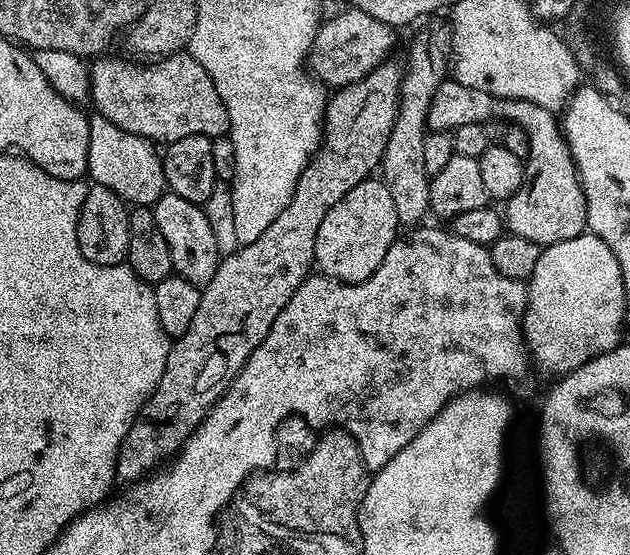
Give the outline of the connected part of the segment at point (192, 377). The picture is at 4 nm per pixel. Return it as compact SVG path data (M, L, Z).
M387 59L362 80L334 91L328 97L320 145L303 170L291 202L287 202L283 214L279 214L275 222L271 222L271 226L267 226L263 234L255 238L255 242L242 244L237 251L226 255L215 270L215 278L211 278L211 282L204 285L199 310L195 310L195 318L191 318L189 332L172 341L163 378L159 378L159 386L149 395L149 401L141 408L141 415L121 443L121 455L117 458L118 481L136 482L142 479L160 465L157 464L160 460L168 461L185 447L186 440L196 432L222 394L232 386L233 379L241 373L247 358L257 349L259 342L267 338L283 306L291 302L297 287L310 275L315 264L315 238L319 226L323 226L327 210L331 210L331 206L335 206L335 202L339 202L343 194L355 190L359 182L370 179L380 169L383 150L387 146L391 126L395 124L397 117L397 103L401 92L403 68L394 60Z

